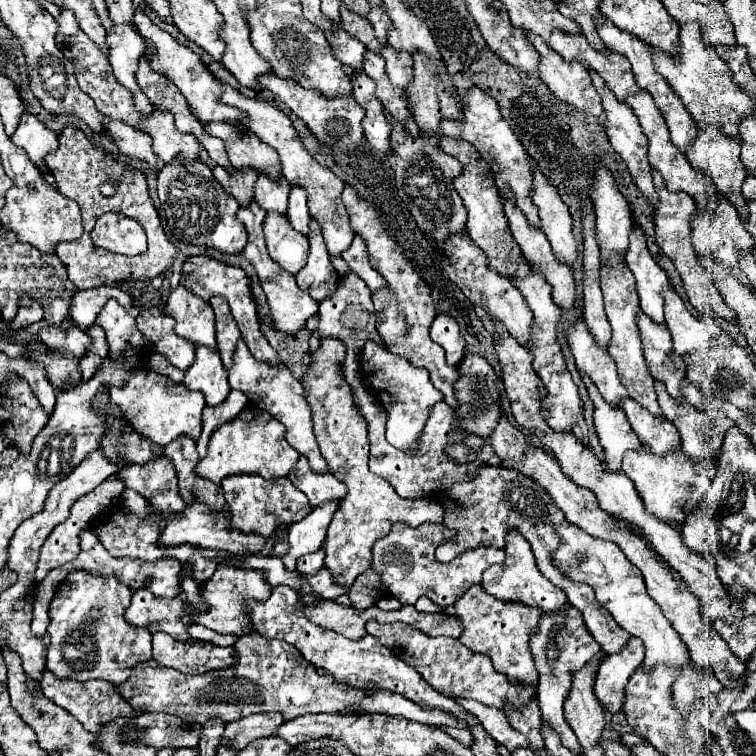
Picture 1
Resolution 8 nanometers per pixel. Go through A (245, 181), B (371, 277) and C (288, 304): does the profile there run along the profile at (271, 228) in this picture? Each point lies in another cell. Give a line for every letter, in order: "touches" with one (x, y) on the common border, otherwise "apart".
A: apart
B: apart
C: touches (268, 252)

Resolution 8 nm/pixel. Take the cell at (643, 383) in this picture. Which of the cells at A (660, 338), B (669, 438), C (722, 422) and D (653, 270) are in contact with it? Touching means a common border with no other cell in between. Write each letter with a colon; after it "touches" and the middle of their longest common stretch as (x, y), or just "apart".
A: touches (641, 346)
B: touches (644, 407)
C: touches (657, 398)
D: touches (633, 280)

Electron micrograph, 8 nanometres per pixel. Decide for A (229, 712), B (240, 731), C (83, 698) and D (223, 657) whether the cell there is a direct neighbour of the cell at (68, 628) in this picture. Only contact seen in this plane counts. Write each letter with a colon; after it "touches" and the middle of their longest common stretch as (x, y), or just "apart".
A: touches (131, 669)
B: apart
C: touches (79, 679)
D: touches (151, 646)

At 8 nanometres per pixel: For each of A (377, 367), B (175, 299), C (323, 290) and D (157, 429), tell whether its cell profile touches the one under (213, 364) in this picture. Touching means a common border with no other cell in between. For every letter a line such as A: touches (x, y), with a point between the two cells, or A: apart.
A: apart
B: touches (207, 346)
C: apart
D: touches (195, 390)

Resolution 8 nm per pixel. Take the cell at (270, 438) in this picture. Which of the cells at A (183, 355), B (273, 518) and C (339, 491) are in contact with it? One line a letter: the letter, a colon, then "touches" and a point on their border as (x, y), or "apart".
A: apart
B: touches (253, 473)
C: touches (293, 465)

